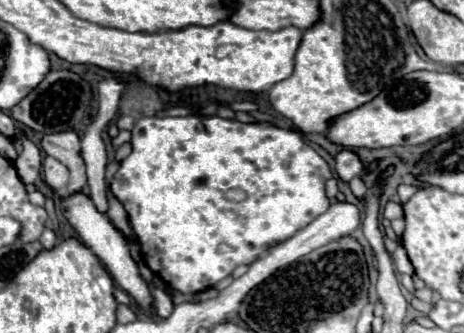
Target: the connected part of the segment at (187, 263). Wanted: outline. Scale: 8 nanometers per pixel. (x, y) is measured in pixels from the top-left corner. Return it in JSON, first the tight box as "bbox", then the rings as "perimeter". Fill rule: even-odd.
{"bbox":[110,115,332,293],"perimeter":[[[200,115],[142,117],[136,121],[136,125],[132,129],[132,153],[120,163],[120,169],[112,177],[110,193],[124,205],[128,219],[130,219],[130,225],[132,225],[132,231],[140,243],[144,261],[154,271],[154,275],[158,275],[164,283],[168,283],[172,289],[176,289],[180,293],[200,293],[200,291],[214,287],[224,277],[228,277],[234,271],[234,267],[238,267],[242,263],[250,265],[260,253],[274,247],[276,243],[290,239],[296,231],[300,231],[310,221],[314,221],[318,215],[322,215],[322,211],[326,211],[326,207],[330,207],[330,201],[324,193],[324,183],[330,177],[332,177],[332,171],[330,171],[328,163],[308,143],[304,143],[298,133],[294,133],[290,129],[278,129],[270,123],[246,125],[246,123],[240,123],[236,119],[228,121],[228,119],[220,119],[216,115],[214,117],[200,117]],[[222,243],[228,243],[232,249],[222,251],[220,249]]]}

